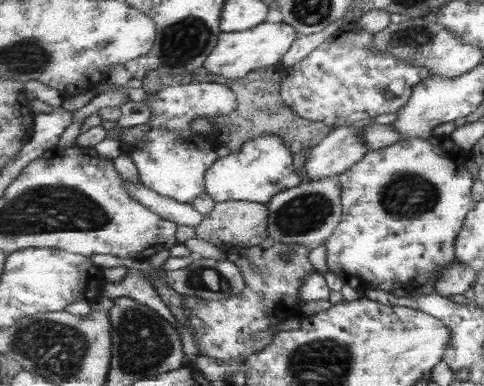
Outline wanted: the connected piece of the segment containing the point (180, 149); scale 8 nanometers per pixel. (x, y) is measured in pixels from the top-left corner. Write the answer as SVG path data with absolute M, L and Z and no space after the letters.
M189 82L188 84L177 84L166 87L157 93L147 94L144 101L148 101L149 108L153 110L153 119L149 123L132 128L123 128L123 135L120 141L124 144L124 151L130 154L131 159L137 166L140 181L149 186L153 191L163 197L180 201L181 203L192 204L199 196L203 195L206 189L206 174L211 167L220 159L217 147L211 145L206 138L199 133L191 131L191 123L195 119L231 114L237 110L239 105L235 99L235 93L227 89L225 85L209 85L209 82Z

